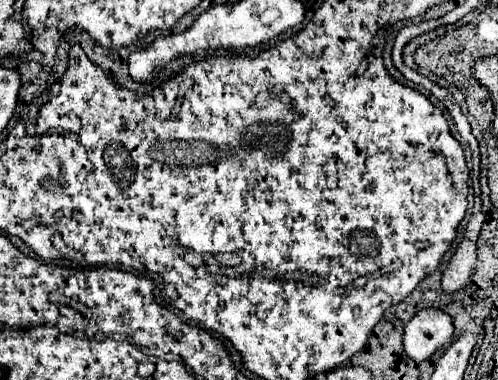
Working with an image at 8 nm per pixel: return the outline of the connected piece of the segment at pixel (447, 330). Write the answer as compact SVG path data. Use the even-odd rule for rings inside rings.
M427 308L417 312L405 326L403 348L411 360L421 364L451 340L453 340L451 316L441 310Z

